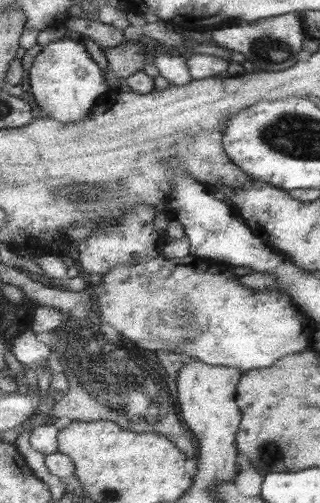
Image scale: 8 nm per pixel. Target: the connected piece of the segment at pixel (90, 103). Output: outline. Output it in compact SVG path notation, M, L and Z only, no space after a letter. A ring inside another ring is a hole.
M73 35L60 37L43 47L34 59L29 78L31 92L42 114L65 123L86 118L110 90L102 68L92 60L84 42Z

